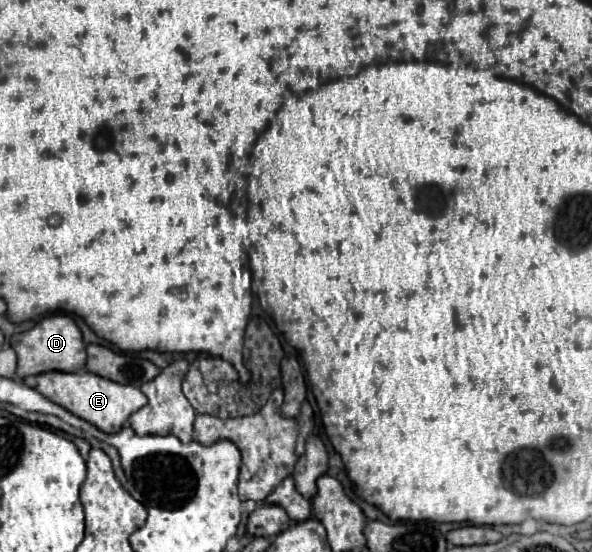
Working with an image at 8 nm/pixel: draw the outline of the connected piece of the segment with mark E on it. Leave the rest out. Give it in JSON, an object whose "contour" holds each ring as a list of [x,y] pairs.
{"contour":[[[50,372],[50,374],[40,374],[36,376],[38,384],[36,390],[48,398],[50,402],[66,408],[68,412],[72,412],[74,416],[94,424],[98,430],[106,432],[106,434],[114,434],[118,432],[130,414],[134,414],[136,410],[140,410],[148,398],[144,396],[144,392],[136,386],[124,386],[112,380],[104,380],[92,372],[74,372],[74,374],[64,374],[64,372]]]}

